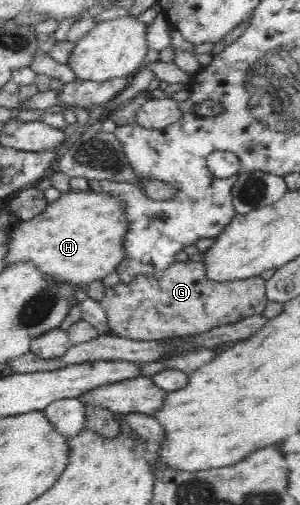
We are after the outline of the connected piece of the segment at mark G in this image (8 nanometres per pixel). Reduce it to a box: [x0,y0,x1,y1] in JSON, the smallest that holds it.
[101,261,266,341]

